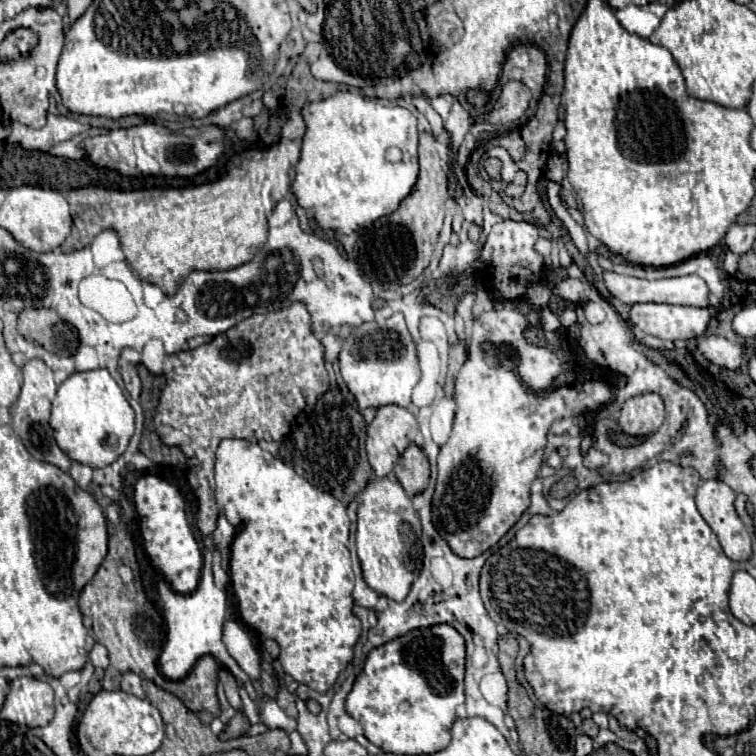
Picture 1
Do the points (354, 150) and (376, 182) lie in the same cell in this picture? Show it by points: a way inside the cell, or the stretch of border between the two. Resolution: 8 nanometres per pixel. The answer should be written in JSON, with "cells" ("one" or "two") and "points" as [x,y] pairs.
{"cells":"one","points":[[367,167]]}

